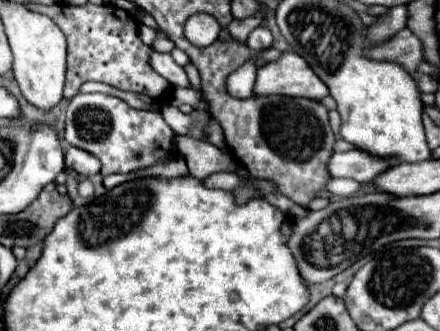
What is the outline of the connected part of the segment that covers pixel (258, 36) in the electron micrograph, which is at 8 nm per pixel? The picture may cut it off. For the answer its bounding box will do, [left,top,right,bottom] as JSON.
[246,26,272,52]

